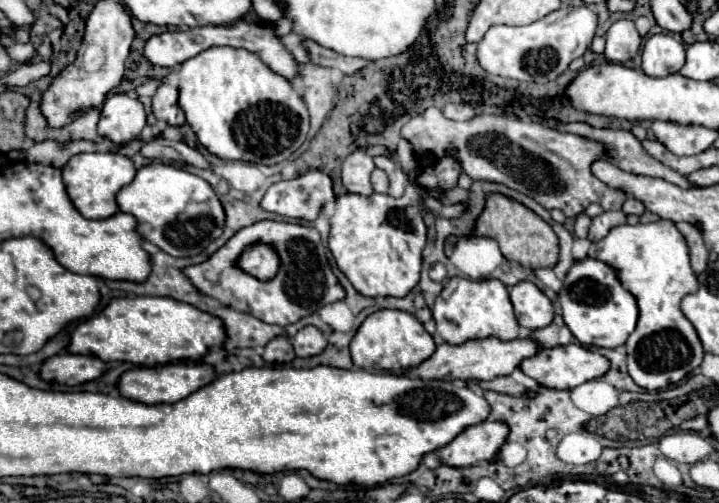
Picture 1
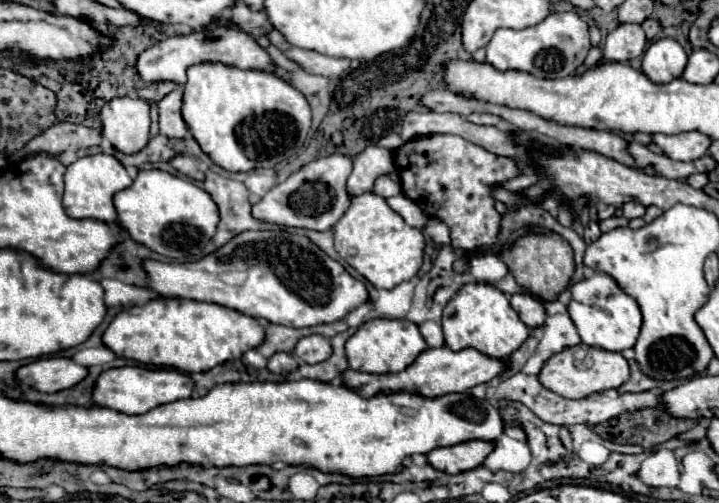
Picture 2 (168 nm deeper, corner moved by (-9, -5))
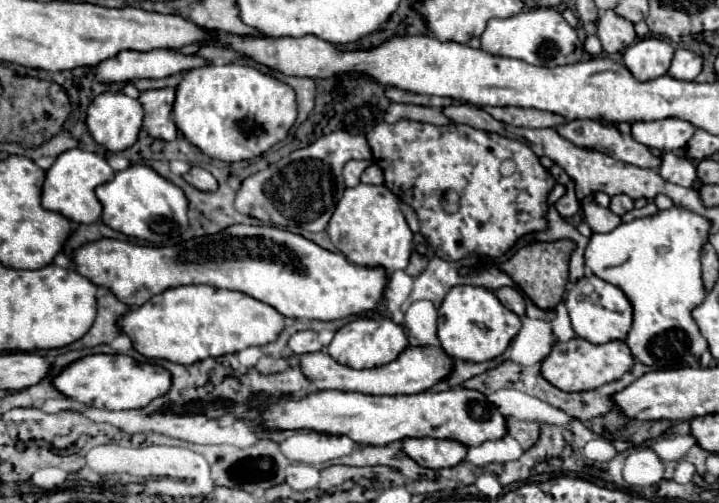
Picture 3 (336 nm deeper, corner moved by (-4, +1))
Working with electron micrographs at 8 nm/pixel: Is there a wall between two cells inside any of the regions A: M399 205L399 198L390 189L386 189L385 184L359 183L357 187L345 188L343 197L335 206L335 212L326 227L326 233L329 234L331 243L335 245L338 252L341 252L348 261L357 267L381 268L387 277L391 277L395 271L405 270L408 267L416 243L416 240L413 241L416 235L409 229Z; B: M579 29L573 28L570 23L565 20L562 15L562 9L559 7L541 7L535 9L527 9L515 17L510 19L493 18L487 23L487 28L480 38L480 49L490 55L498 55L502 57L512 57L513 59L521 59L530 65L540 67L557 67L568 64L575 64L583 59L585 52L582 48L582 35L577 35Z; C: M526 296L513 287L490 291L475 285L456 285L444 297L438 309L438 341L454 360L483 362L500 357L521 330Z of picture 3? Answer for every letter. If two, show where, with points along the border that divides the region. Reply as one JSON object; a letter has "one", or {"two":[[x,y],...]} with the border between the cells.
{"A":"one","B":"one","C":{"two":[[494,292],[505,306],[521,318]]}}

